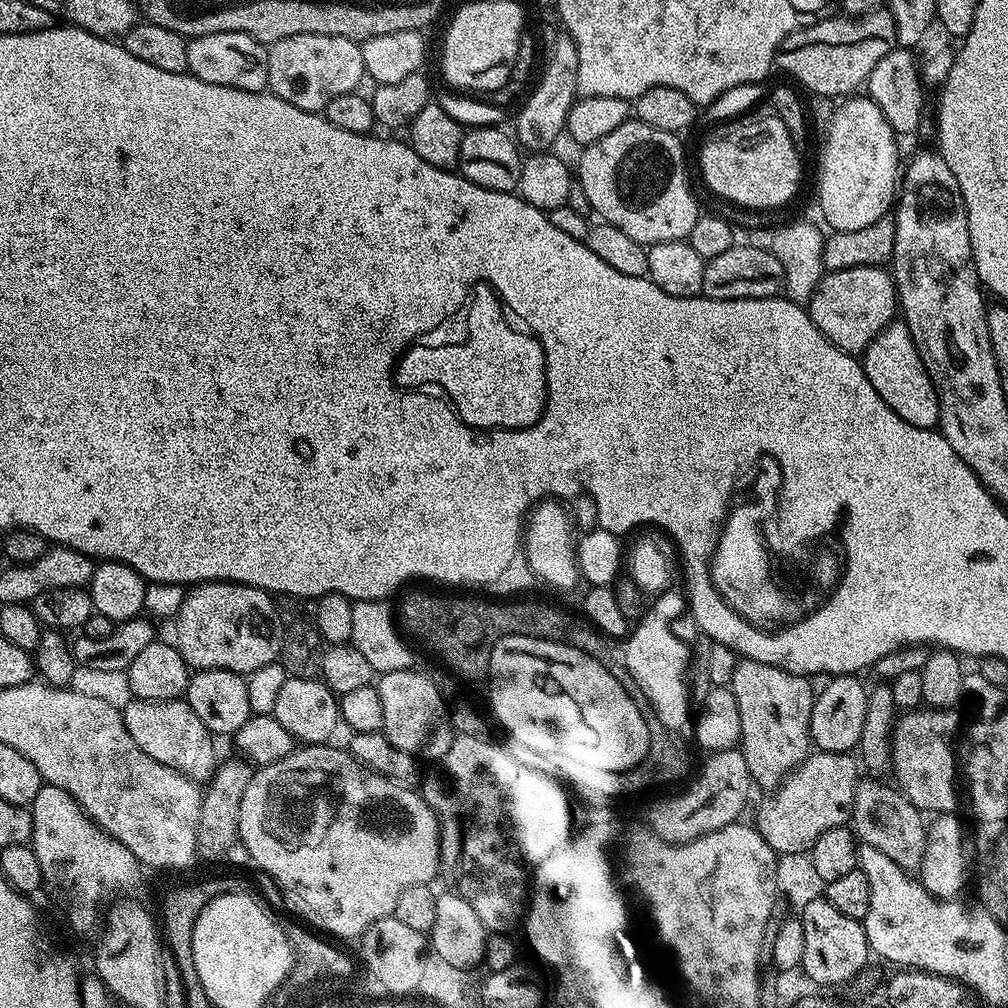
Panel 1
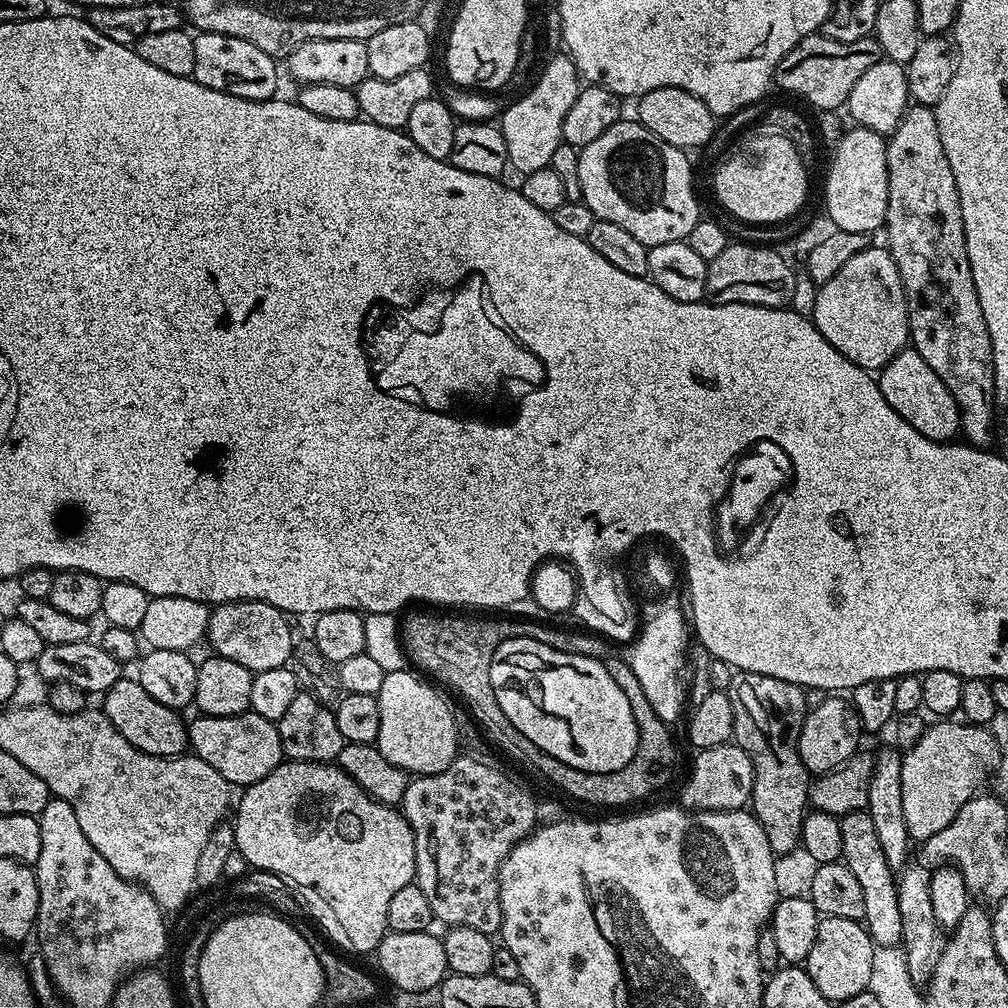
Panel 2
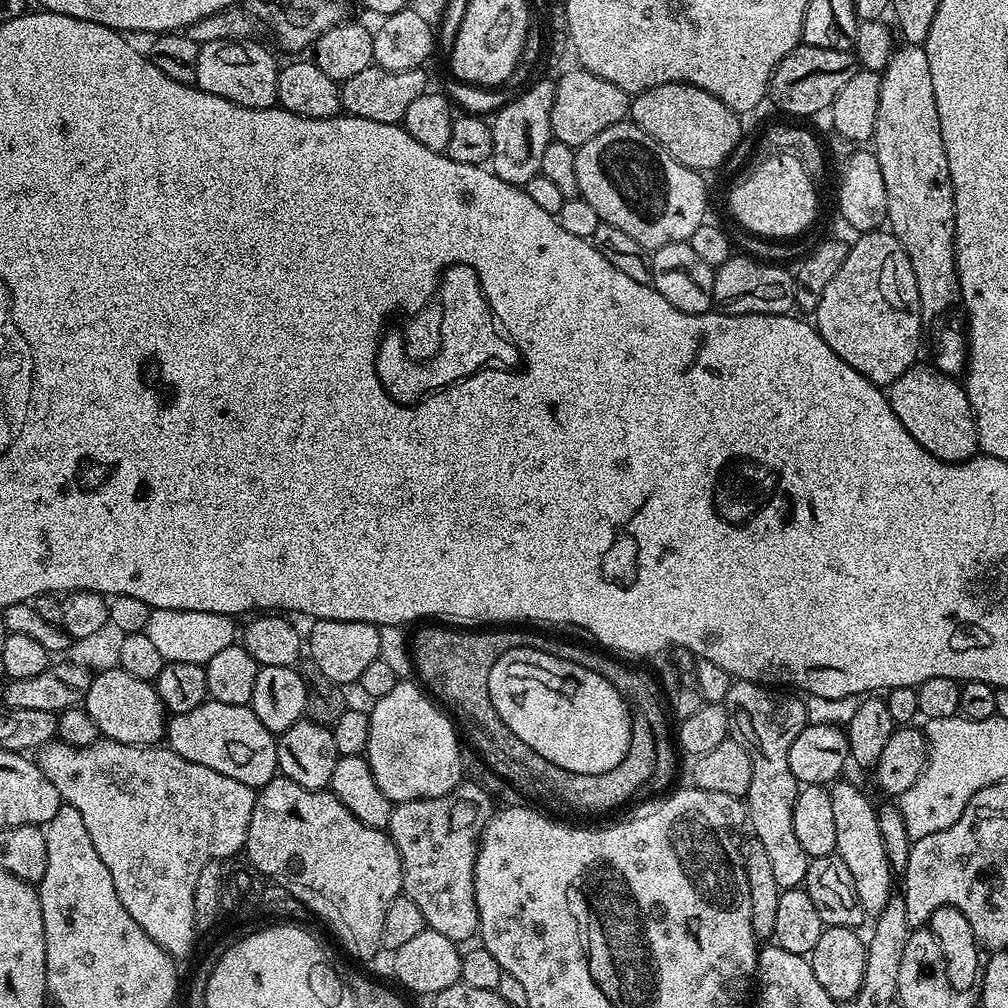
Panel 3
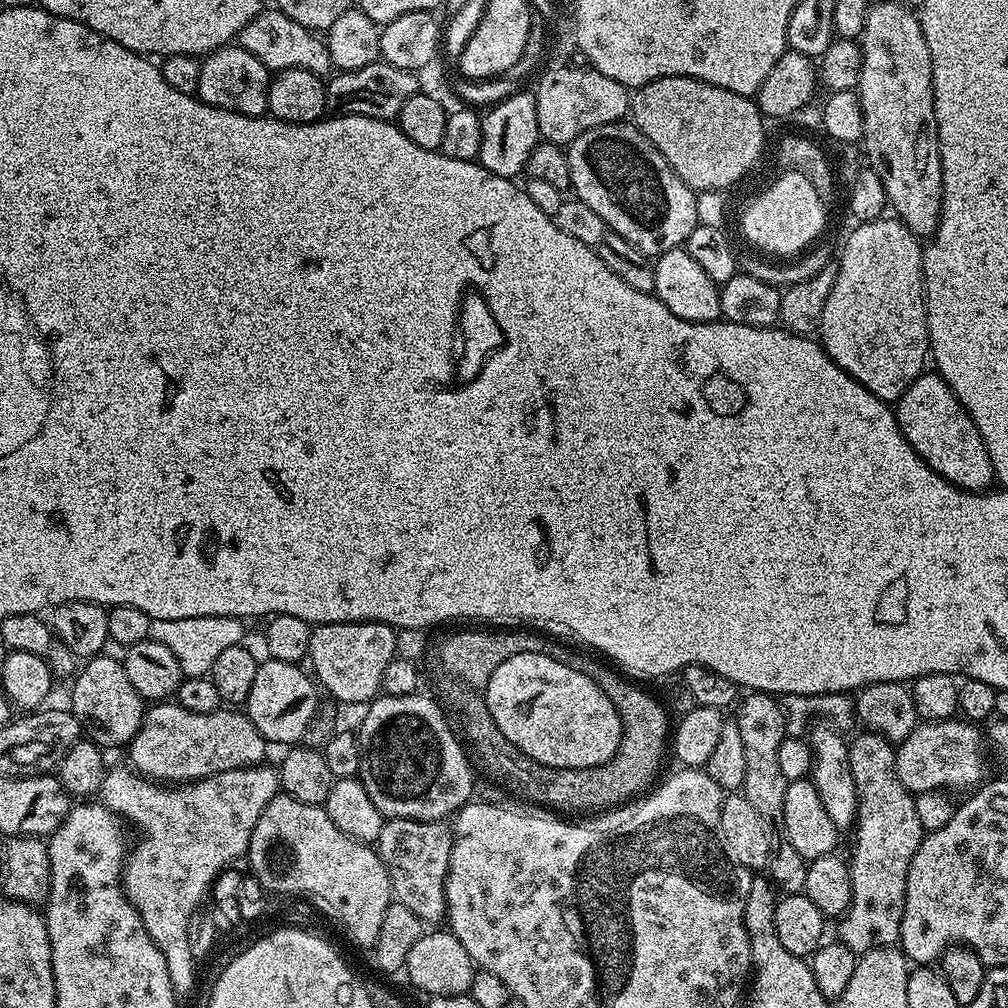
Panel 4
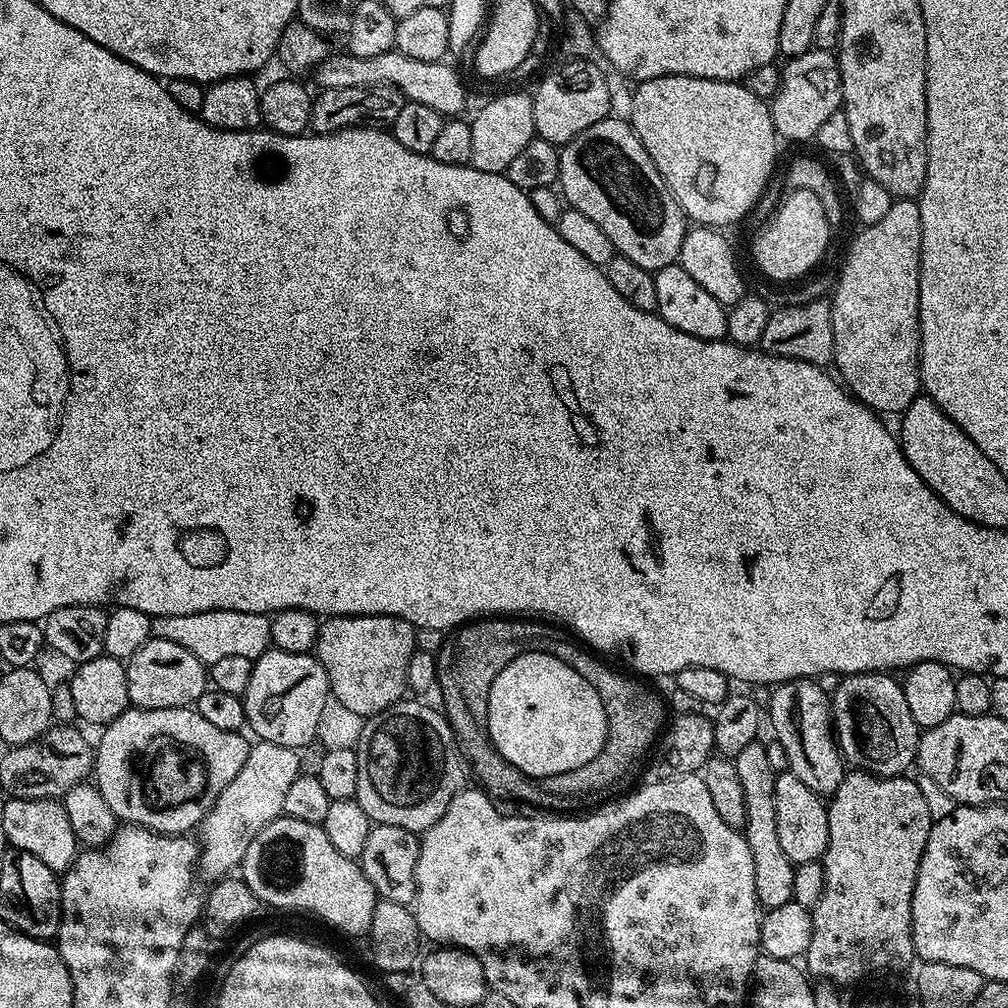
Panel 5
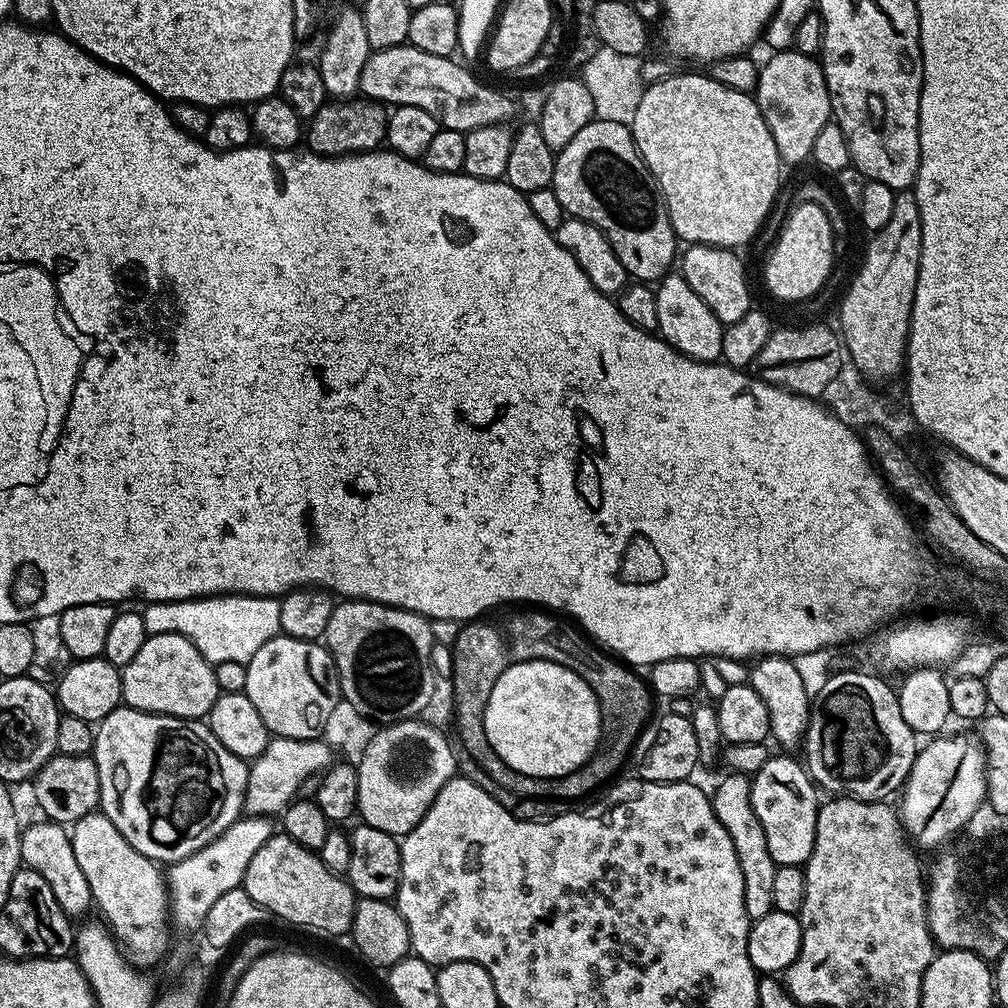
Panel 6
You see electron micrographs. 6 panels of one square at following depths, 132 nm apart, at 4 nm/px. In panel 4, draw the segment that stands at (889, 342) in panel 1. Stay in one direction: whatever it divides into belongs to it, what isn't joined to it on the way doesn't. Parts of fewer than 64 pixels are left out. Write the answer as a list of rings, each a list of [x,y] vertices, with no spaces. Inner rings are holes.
[[[925,370],[920,373],[917,380],[910,382],[906,394],[902,394],[900,399],[895,401],[894,411],[900,433],[904,435],[906,442],[910,442],[912,449],[938,475],[946,478],[946,482],[950,482],[956,488],[964,489],[965,492],[982,492],[991,485],[988,483],[993,483],[994,477],[990,454],[982,442],[982,434],[978,434],[978,426],[974,426],[970,414],[966,414],[962,402],[958,402],[958,398],[953,394],[952,387],[935,371]]]

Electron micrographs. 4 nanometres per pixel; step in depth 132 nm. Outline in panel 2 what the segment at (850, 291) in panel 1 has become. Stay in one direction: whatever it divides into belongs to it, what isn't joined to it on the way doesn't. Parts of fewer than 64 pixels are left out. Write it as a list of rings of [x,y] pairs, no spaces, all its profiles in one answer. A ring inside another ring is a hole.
[[[887,247],[863,248],[830,282],[819,285],[810,319],[834,350],[873,374],[879,373],[903,348],[909,347],[904,283]]]

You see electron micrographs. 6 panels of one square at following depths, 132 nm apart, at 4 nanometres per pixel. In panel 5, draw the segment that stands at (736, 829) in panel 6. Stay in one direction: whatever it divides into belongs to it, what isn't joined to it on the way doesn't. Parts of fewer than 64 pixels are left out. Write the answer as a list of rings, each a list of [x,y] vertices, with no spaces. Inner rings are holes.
[[[760,742],[746,746],[746,750],[734,757],[734,761],[746,800],[746,818],[742,831],[754,858],[756,897],[764,910],[786,906],[793,903],[796,865],[790,858],[786,858],[786,853],[778,842],[778,818],[774,818],[774,786],[778,773],[770,766],[770,758],[766,758],[766,747]]]

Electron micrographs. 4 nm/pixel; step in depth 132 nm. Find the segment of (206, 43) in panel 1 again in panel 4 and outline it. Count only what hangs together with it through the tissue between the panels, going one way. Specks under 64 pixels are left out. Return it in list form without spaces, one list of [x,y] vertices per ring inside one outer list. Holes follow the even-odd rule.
[[[225,46],[209,52],[200,60],[196,96],[203,104],[247,116],[263,116],[268,112],[270,69],[262,66],[254,54],[239,46]]]

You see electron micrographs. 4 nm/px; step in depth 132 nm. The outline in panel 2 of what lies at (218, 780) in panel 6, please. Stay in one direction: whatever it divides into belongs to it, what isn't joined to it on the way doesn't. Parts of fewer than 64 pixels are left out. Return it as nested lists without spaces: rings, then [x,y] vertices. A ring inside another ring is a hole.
[[[249,710],[237,716],[206,716],[200,714],[195,718],[197,720],[193,724],[191,721],[187,725],[191,751],[202,762],[210,762],[210,766],[214,766],[214,770],[218,770],[218,774],[222,774],[222,778],[226,778],[229,785],[247,786],[258,782],[262,778],[266,778],[266,774],[270,774],[270,770],[277,768],[285,759],[282,742],[275,723],[262,718],[257,712]]]

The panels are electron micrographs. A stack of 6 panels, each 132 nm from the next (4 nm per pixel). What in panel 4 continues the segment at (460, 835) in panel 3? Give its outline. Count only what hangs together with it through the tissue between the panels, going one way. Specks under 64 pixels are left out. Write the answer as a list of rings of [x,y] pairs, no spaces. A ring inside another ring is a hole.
[[[385,819],[382,834],[374,842],[376,853],[388,871],[395,903],[407,906],[425,925],[436,926],[448,914],[446,878],[450,870],[453,835],[447,823],[438,820]]]

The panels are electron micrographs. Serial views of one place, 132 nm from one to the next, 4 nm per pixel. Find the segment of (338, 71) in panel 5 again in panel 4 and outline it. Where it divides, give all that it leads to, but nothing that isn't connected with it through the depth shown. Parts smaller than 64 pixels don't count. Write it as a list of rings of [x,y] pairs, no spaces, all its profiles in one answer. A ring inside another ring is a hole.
[[[275,6],[265,7],[263,12],[247,24],[239,34],[238,44],[254,54],[254,58],[258,58],[258,62],[262,62],[262,66],[266,66],[273,73],[287,68],[305,68],[310,70],[310,74],[324,78],[333,71],[327,43],[315,31],[294,22]]]

